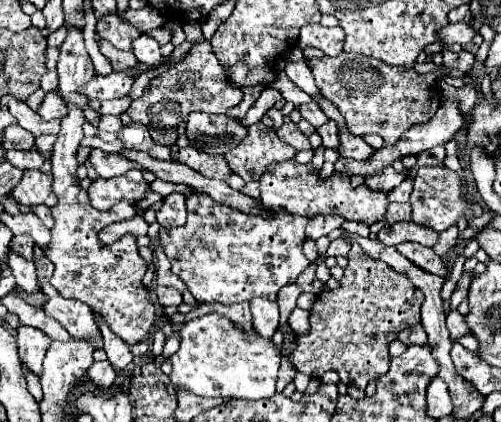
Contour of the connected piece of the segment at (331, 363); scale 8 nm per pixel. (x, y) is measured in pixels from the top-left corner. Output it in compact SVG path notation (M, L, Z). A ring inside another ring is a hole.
M353 241L341 287L317 295L309 317L311 331L297 337L297 349L289 359L299 373L313 379L319 379L325 371L337 371L345 385L365 389L371 379L379 379L389 371L387 347L403 329L419 323L421 303L423 293L403 273L367 257Z

